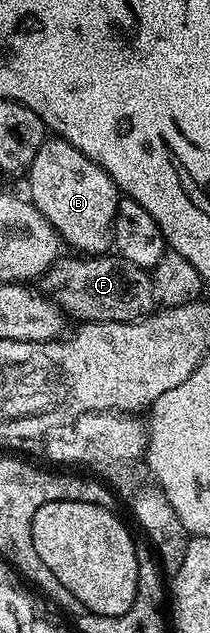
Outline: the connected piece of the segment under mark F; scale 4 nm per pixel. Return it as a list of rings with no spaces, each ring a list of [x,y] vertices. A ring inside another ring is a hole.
[[[63,255],[40,278],[41,292],[61,307],[67,318],[91,321],[140,321],[156,309],[154,278],[147,270],[117,255]]]

